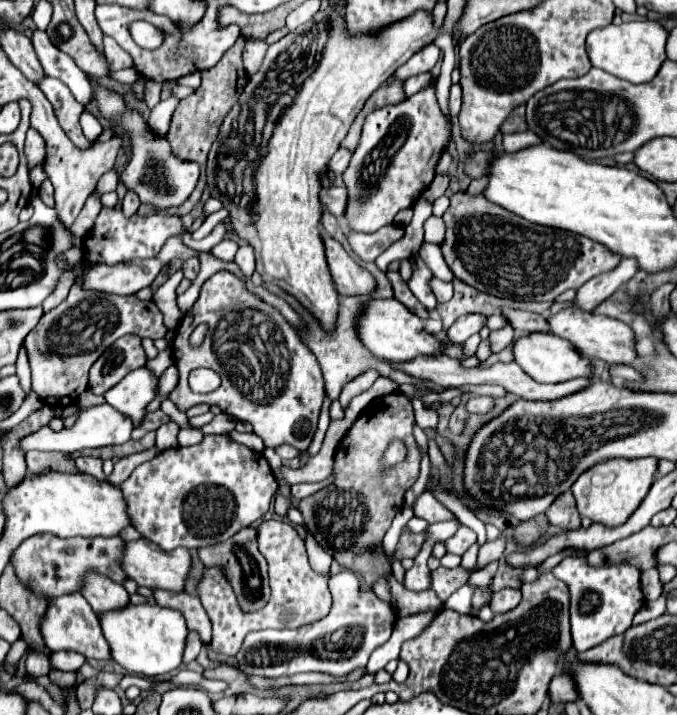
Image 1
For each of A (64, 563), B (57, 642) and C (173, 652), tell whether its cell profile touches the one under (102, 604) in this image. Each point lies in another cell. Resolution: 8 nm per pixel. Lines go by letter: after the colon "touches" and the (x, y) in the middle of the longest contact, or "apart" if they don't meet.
A: touches (99, 574)
B: touches (88, 603)
C: touches (114, 609)

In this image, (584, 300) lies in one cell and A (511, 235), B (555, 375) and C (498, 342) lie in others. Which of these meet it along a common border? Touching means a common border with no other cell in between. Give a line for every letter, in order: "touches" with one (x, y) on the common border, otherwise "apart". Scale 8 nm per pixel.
A: touches (598, 274)
B: apart
C: apart

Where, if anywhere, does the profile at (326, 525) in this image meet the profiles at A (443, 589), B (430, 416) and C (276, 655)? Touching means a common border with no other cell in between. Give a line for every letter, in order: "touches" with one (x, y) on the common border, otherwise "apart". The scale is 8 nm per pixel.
A: touches (436, 594)
B: touches (413, 412)
C: touches (354, 571)

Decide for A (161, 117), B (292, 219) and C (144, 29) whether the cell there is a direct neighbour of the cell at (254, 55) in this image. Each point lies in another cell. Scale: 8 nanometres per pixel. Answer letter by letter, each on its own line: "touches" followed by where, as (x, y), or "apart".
A: apart
B: touches (261, 63)
C: apart

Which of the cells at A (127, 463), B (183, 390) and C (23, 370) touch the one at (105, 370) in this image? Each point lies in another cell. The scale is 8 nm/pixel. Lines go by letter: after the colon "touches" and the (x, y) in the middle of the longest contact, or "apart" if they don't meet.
A: apart
B: apart
C: apart

